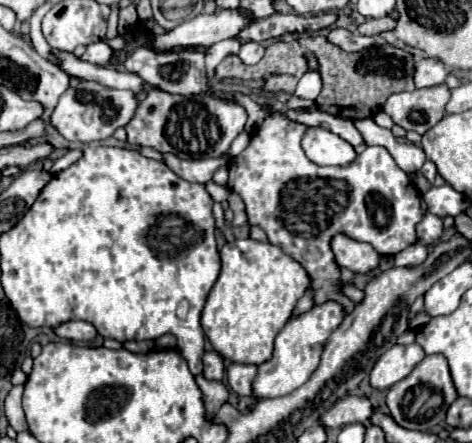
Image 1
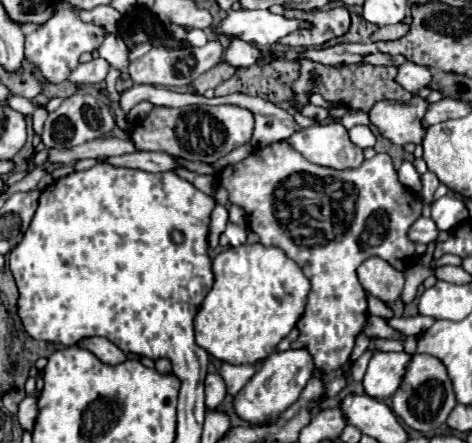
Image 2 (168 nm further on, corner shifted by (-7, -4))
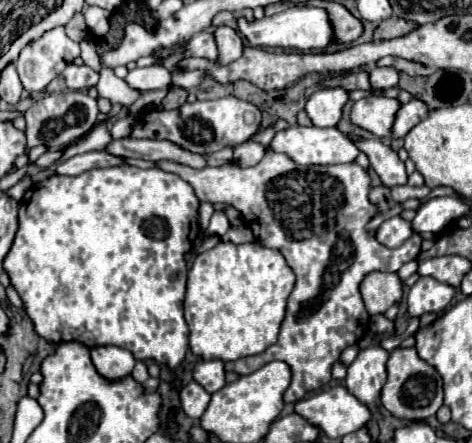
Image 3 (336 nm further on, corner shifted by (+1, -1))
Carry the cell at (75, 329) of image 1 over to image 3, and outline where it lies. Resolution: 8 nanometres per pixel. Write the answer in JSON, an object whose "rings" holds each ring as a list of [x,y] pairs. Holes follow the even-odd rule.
{"rings":[[[114,345],[94,347],[90,353],[92,353],[92,363],[96,371],[108,381],[126,379],[136,365],[134,355],[122,347],[114,347]]]}

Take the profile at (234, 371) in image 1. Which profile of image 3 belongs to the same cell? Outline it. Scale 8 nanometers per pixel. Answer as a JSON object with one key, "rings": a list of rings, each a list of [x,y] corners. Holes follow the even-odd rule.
{"rings":[[[200,361],[200,363],[196,363],[196,367],[192,371],[192,377],[208,393],[216,393],[226,385],[224,363],[222,361]]]}

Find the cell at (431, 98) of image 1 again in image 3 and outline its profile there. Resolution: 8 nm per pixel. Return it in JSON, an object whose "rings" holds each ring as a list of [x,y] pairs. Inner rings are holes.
{"rings":[[[368,97],[360,99],[352,105],[350,121],[376,137],[390,137],[388,131],[392,127],[392,119],[398,111],[400,103],[396,99],[386,97]]]}

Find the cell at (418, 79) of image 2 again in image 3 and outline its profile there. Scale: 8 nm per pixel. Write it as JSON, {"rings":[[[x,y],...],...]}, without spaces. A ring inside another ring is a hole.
{"rings":[[[374,67],[370,69],[372,89],[388,89],[398,85],[398,71],[392,67]]]}

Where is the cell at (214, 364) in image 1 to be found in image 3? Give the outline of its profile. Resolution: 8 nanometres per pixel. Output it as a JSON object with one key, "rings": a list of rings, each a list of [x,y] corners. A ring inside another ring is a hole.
{"rings":[[[188,383],[180,389],[180,407],[190,419],[198,419],[210,403],[210,393],[206,393],[198,383]]]}

